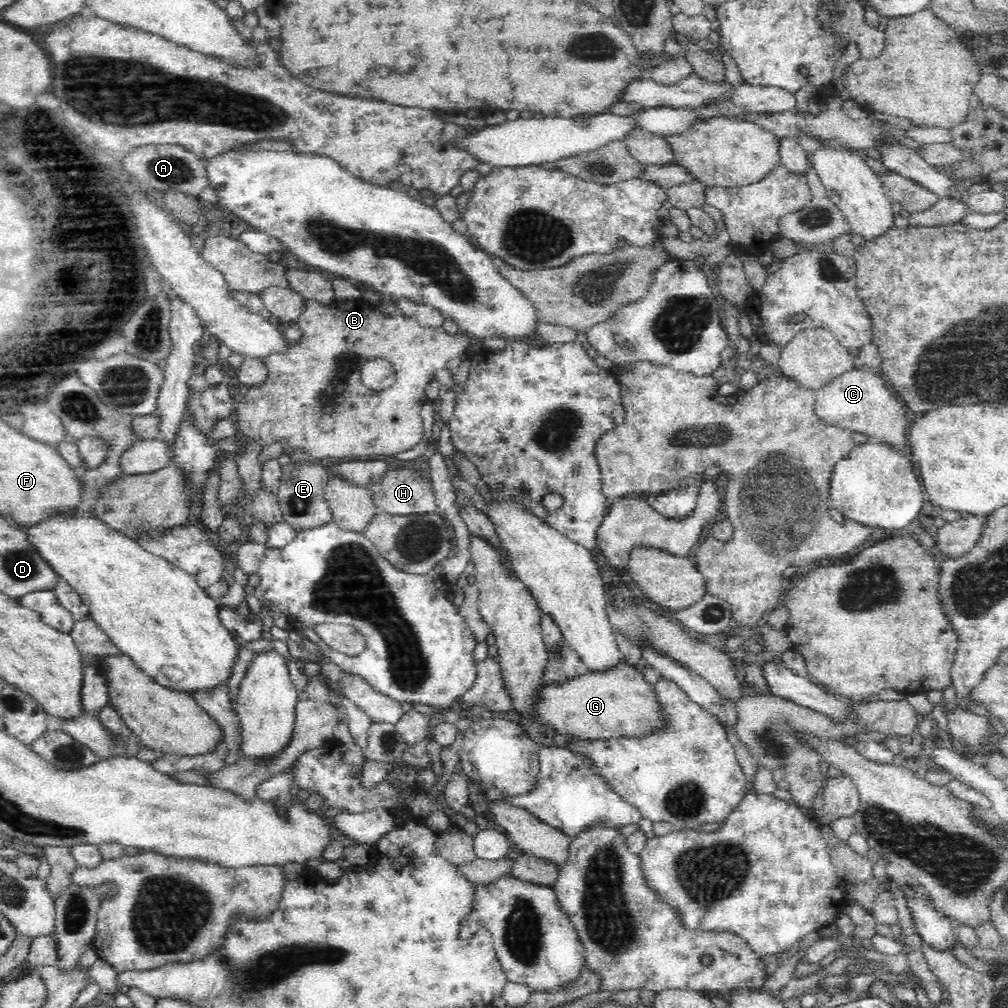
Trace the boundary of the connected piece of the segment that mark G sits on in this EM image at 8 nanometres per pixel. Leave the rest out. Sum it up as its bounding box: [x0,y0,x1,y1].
[536,663,668,739]

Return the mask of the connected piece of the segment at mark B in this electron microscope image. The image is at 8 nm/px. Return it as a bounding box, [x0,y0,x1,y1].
[234,298,474,460]

